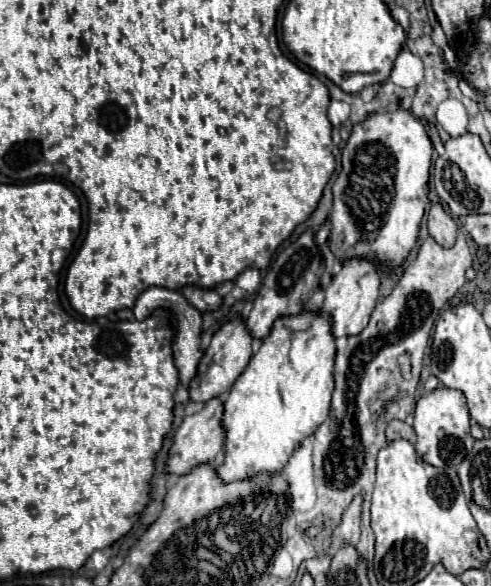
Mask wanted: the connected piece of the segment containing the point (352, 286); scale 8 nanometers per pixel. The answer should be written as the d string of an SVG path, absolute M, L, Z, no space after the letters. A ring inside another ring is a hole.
M347 259L343 261L341 271L333 277L331 285L325 289L325 301L321 313L327 313L333 321L333 335L355 335L361 333L367 325L377 299L379 299L379 285L381 285L381 269L377 261L367 259Z

